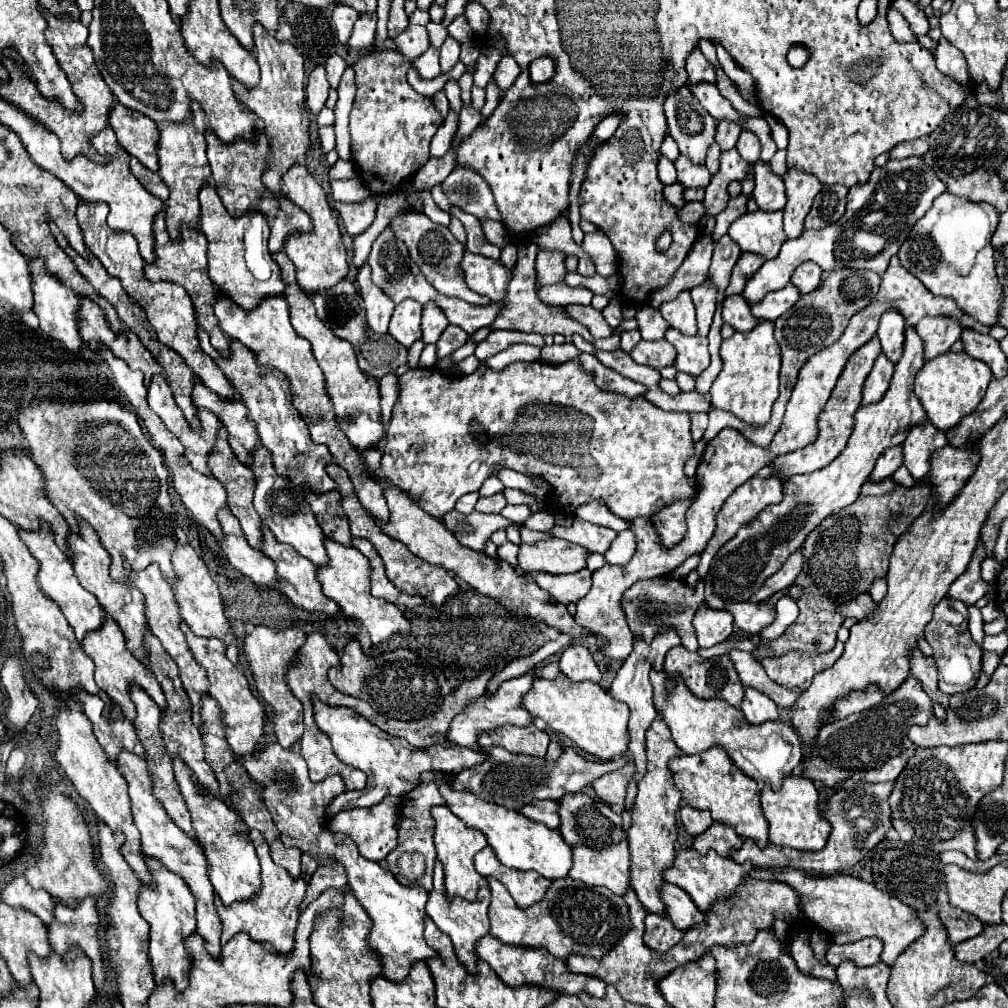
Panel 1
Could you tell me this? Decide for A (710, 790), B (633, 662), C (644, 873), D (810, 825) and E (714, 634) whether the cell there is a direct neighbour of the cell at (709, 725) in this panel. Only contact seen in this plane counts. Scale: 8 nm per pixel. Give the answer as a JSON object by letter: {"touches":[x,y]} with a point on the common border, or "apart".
{"A":{"touches":[729,759]},"B":{"touches":[653,688]},"C":{"touches":[670,734]},"D":{"touches":[773,787]},"E":"apart"}

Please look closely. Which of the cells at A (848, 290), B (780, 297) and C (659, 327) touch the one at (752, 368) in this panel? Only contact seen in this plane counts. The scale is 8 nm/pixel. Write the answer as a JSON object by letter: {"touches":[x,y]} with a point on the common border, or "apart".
{"A":{"touches":[776,397]},"B":{"touches":[767,320]},"C":"apart"}

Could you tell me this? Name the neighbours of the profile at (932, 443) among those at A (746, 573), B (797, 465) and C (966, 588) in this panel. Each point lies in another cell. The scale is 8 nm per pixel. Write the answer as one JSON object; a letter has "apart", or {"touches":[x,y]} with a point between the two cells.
{"A":{"touches":[911,430]},"B":"apart","C":"apart"}

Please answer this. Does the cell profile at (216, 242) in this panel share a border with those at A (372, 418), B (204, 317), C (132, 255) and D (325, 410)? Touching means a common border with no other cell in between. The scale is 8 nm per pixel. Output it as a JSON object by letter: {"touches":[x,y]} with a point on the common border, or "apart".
{"A":{"touches":[282,281]},"B":{"touches":[206,258]},"C":"apart","D":{"touches":[241,306]}}

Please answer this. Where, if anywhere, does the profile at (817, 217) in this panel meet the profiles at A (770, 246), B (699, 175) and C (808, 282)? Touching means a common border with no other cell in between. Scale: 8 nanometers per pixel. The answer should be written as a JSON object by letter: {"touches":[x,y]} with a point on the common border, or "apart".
{"A":"apart","B":"apart","C":"apart"}

